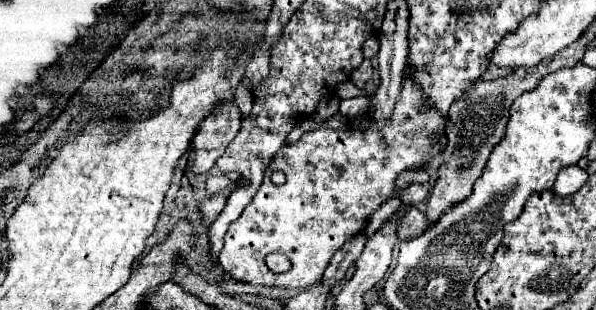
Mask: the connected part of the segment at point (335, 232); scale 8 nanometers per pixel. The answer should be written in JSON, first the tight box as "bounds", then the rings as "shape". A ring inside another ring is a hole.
{"bounds":[219,78,443,288],"shape":[[[409,78],[403,82],[403,94],[399,94],[391,122],[383,124],[373,120],[371,128],[363,132],[351,128],[317,128],[303,134],[297,144],[283,146],[283,150],[275,154],[257,194],[241,216],[231,222],[225,234],[225,246],[219,252],[219,264],[233,278],[255,284],[283,288],[317,284],[331,254],[335,254],[355,230],[363,230],[363,222],[393,194],[395,166],[399,170],[411,170],[411,150],[427,150],[427,140],[443,140],[443,134],[443,118],[423,106],[419,88]],[[275,170],[285,174],[285,184],[277,186],[271,182]],[[271,252],[285,254],[293,268],[285,274],[271,272],[265,264],[265,256]]]}

